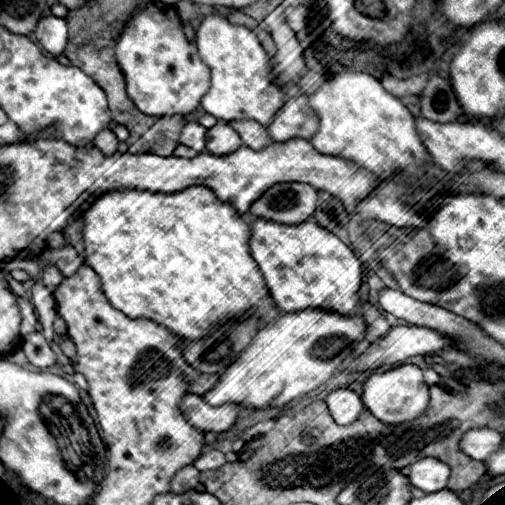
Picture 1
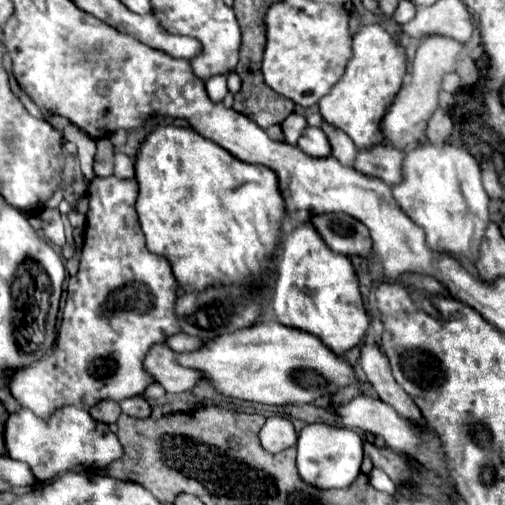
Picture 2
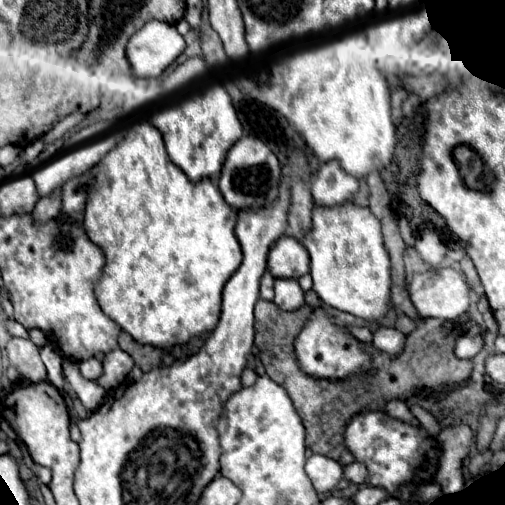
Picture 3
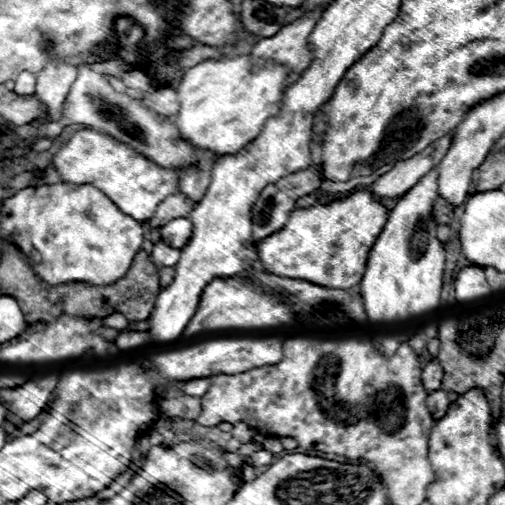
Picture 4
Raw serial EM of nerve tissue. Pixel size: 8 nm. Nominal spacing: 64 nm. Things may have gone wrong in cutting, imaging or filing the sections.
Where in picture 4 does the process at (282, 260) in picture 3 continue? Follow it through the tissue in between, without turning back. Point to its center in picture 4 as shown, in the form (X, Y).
(178, 232)

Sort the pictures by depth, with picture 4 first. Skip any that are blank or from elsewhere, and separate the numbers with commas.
4, 2, 1, 3

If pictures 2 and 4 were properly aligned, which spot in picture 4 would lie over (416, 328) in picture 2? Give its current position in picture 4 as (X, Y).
(367, 132)

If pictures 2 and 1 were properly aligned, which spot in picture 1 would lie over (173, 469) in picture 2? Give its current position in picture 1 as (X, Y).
(273, 491)

